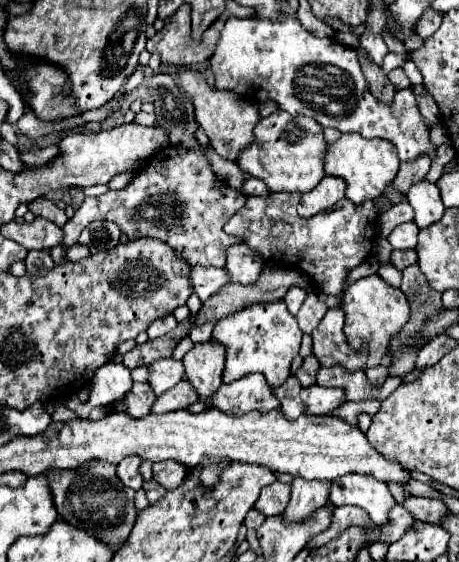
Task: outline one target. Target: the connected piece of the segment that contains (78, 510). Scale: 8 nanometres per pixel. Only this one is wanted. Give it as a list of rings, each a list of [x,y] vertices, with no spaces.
[[[90,460],[76,470],[50,470],[48,478],[54,506],[64,522],[112,546],[120,546],[128,538],[138,510],[134,506],[134,490],[124,486],[116,476],[116,464]]]

